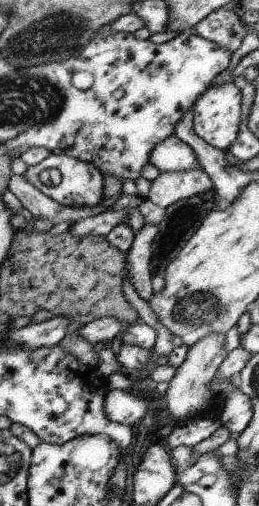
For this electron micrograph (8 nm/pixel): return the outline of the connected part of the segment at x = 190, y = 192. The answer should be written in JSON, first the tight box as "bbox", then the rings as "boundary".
{"bbox":[147,167,213,208],"boundary":[[[201,167],[193,170],[173,170],[161,172],[153,182],[147,199],[153,204],[167,208],[179,200],[187,200],[197,194],[204,194],[207,190],[213,191],[213,182]]]}

